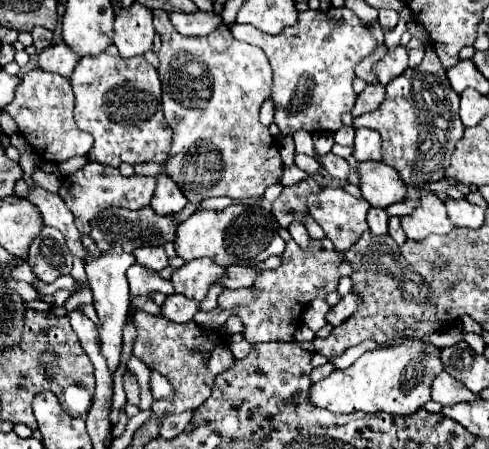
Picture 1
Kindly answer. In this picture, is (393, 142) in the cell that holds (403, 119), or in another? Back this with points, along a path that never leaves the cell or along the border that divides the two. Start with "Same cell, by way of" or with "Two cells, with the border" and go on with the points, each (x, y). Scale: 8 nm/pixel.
Same cell, by way of (394, 139)

